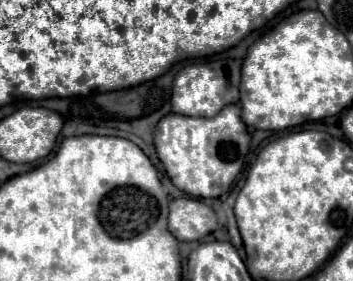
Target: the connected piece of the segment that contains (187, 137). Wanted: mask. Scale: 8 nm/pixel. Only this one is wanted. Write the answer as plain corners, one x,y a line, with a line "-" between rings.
227,105
215,117
169,113
157,123
155,149
173,185
191,197
219,197
229,191
249,151
251,135
241,121
241,105

